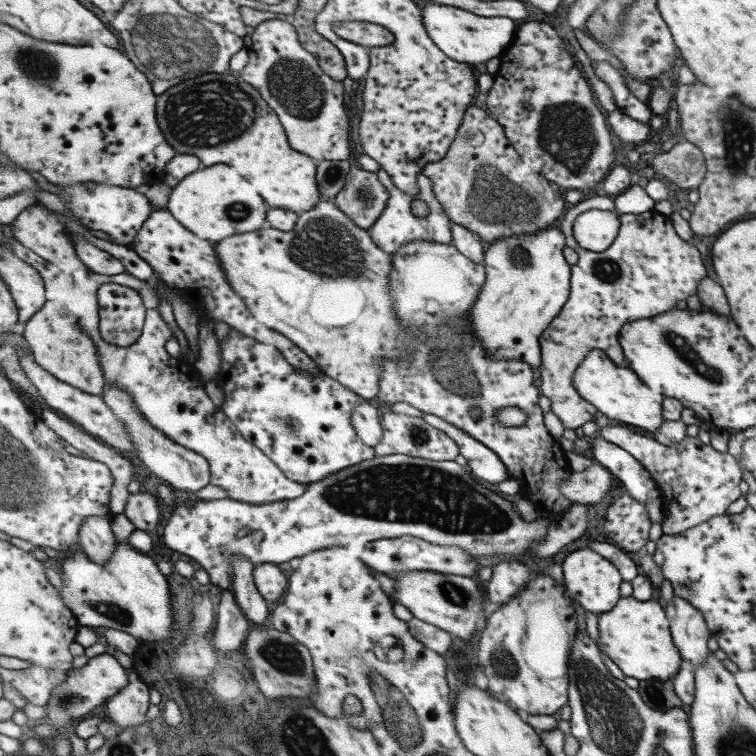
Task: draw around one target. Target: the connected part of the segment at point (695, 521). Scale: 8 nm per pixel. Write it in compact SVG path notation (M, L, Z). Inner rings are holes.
M619 425L601 426L595 436L625 449L649 473L659 491L665 515L665 522L660 524L662 535L683 533L709 518L724 514L729 504L742 494L737 484L744 473L735 459L726 452L713 450L709 445L701 443L697 437L685 436L675 444L664 445L654 438Z

